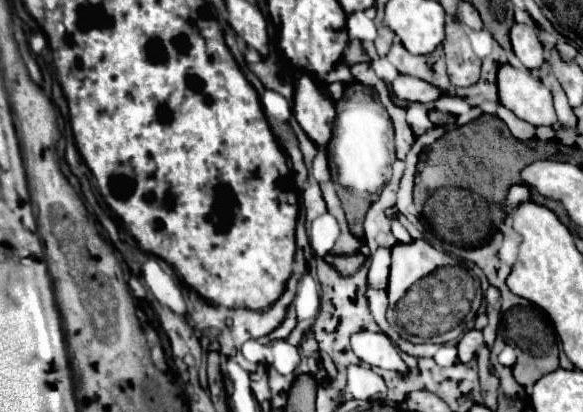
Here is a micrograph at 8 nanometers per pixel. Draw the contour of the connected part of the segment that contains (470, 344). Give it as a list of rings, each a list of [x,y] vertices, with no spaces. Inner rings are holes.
[[[470,330],[462,336],[462,340],[458,342],[458,360],[460,362],[470,362],[476,356],[478,346],[482,346],[482,332],[480,330]]]

